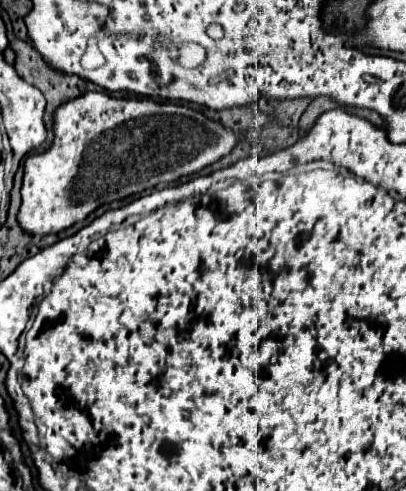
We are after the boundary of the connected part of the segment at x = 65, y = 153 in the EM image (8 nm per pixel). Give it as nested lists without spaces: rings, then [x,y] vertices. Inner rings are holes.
[[[85,92],[79,100],[69,100],[55,112],[55,140],[53,146],[25,160],[23,176],[23,204],[19,210],[19,224],[25,232],[51,234],[73,226],[87,218],[97,206],[143,192],[157,184],[175,182],[181,176],[199,172],[201,168],[217,162],[229,154],[237,144],[237,132],[229,130],[213,120],[207,120],[201,112],[191,110],[185,104],[155,102],[155,100],[125,100],[113,98],[105,92]]]

